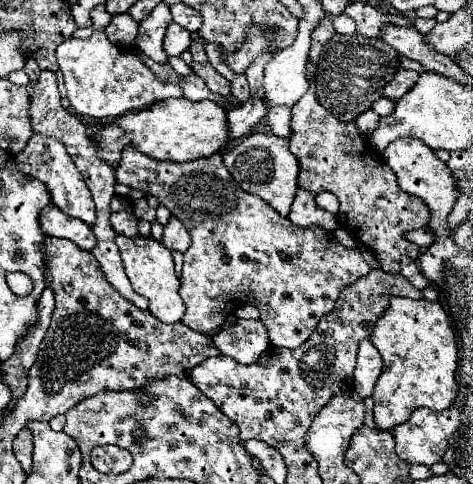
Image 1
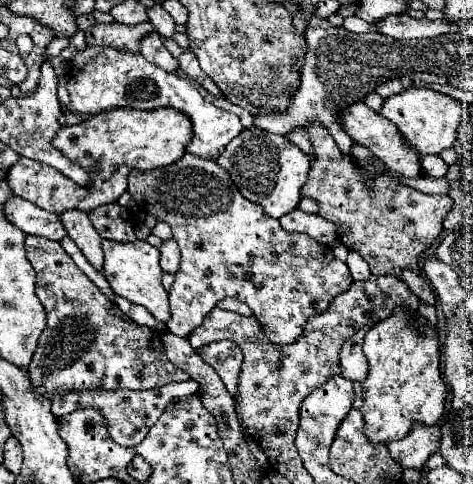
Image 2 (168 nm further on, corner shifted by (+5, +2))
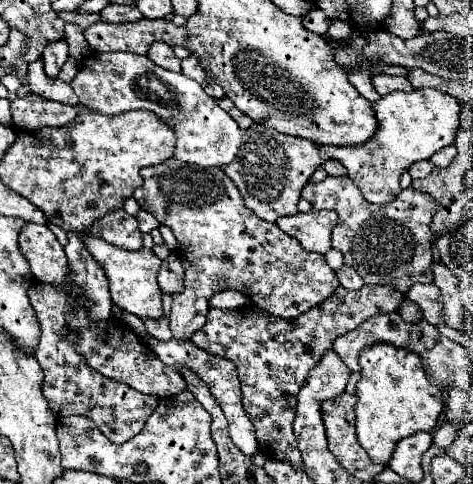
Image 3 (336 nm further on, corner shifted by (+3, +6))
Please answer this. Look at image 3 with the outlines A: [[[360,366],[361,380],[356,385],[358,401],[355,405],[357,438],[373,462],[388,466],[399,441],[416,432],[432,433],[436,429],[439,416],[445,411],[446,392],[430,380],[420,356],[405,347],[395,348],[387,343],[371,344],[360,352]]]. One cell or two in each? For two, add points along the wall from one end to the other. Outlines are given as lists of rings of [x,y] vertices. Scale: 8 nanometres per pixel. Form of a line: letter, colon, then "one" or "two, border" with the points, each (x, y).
A: one

